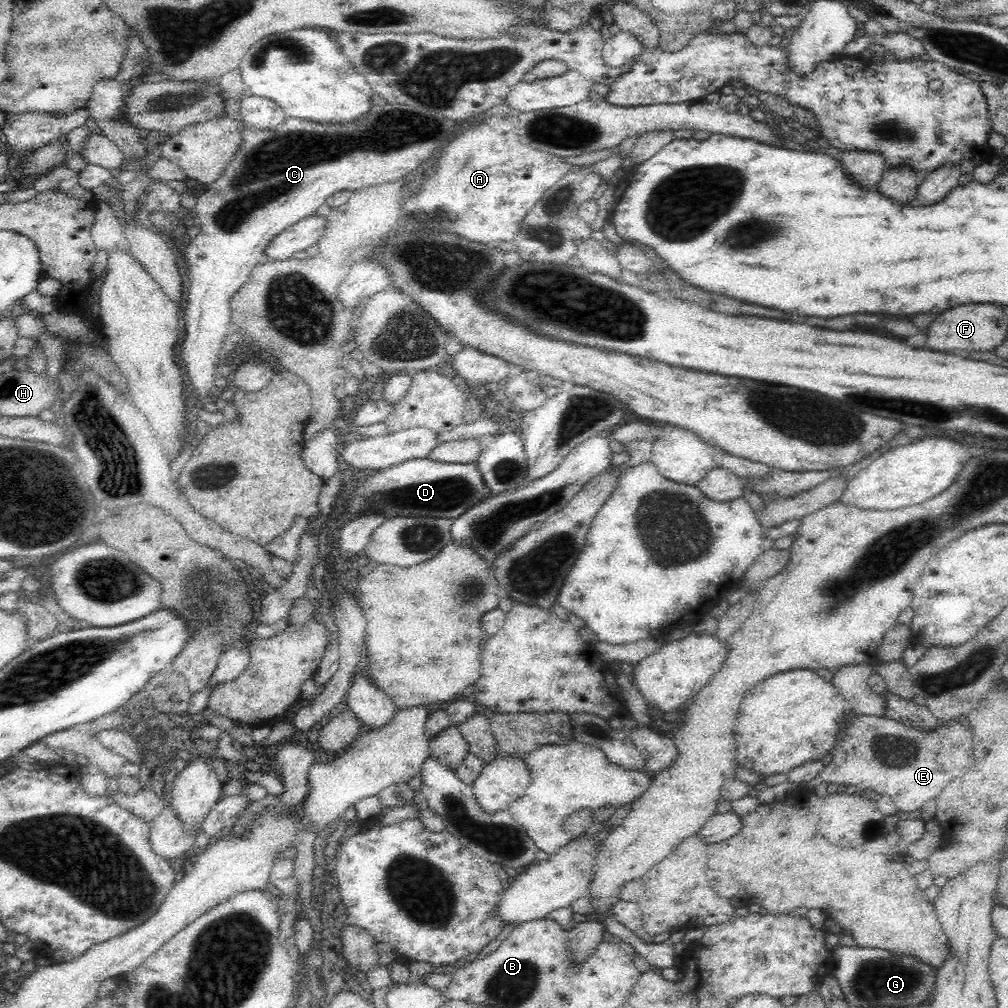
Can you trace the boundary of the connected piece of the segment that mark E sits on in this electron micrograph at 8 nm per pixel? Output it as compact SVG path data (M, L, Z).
M857 715L848 724L842 742L832 752L831 762L814 780L805 782L804 787L812 788L820 782L836 782L866 788L882 796L889 797L896 805L898 814L914 812L927 802L941 796L949 782L968 772L975 765L975 742L970 726L960 724L957 719L942 721L942 726L934 730L918 730L886 716Z

